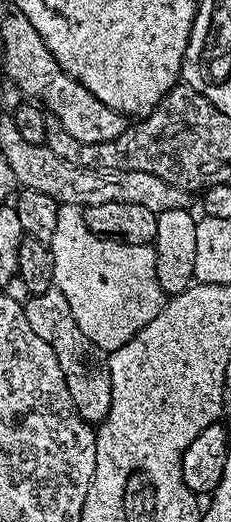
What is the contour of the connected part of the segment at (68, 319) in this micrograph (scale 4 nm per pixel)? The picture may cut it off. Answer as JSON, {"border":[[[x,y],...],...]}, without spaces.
{"border":[[[53,285],[46,293],[31,296],[24,303],[26,321],[54,349],[54,357],[58,357],[58,365],[62,365],[62,373],[66,377],[66,389],[70,389],[70,397],[74,397],[74,405],[81,417],[90,424],[99,425],[110,409],[110,369],[105,352],[94,345],[92,336],[84,332],[81,323],[74,321],[74,313],[70,313],[70,300],[59,286]]]}

